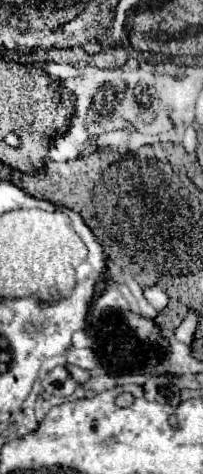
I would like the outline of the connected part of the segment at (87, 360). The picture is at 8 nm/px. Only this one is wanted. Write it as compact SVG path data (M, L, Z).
M68 348L66 360L68 360L68 364L80 366L84 370L92 370L98 364L98 360L90 348Z

